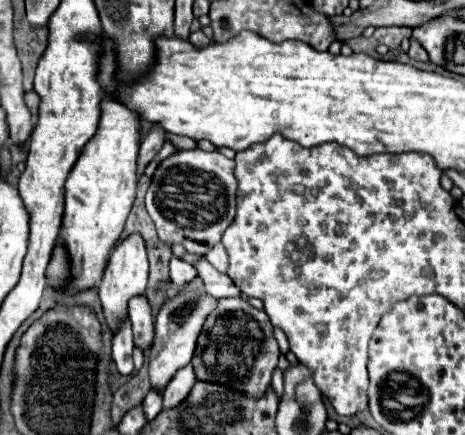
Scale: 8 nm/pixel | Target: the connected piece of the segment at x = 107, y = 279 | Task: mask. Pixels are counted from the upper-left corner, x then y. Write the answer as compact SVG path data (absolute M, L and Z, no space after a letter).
M131 234L121 244L117 244L117 248L113 250L113 254L109 258L109 264L105 268L103 280L99 284L99 300L101 300L103 316L107 320L107 326L109 326L111 334L119 332L119 328L123 326L123 322L127 318L127 302L133 296L143 296L145 294L147 272L149 272L149 262L147 262L145 242L139 234Z

